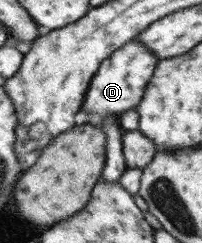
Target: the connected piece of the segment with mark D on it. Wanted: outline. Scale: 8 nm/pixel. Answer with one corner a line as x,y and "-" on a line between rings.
131,39
131,41
125,43
125,45
113,52
109,58
100,64
99,70
97,70
91,79
87,94
85,94
83,104
81,104
81,110
87,108
87,110
91,110
91,112
87,113
97,114
97,116
103,116
103,118
105,118
105,116
113,116
113,118
115,118
115,116
120,116
125,111
136,108
141,102
141,97
143,97
143,93
145,93
145,87
147,87
147,83
149,83
149,79
151,75
153,75
156,64
159,61
159,57
149,51
139,39

